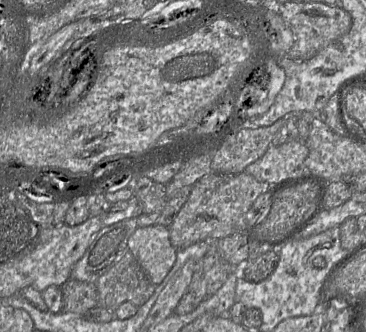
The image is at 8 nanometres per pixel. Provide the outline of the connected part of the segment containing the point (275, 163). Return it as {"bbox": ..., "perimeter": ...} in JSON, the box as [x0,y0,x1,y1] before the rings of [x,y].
{"bbox":[244,139,309,185],"perimeter":[[[300,139],[279,146],[270,145],[263,156],[248,165],[244,172],[270,185],[297,178],[309,174],[305,166],[308,153],[305,141]]]}

